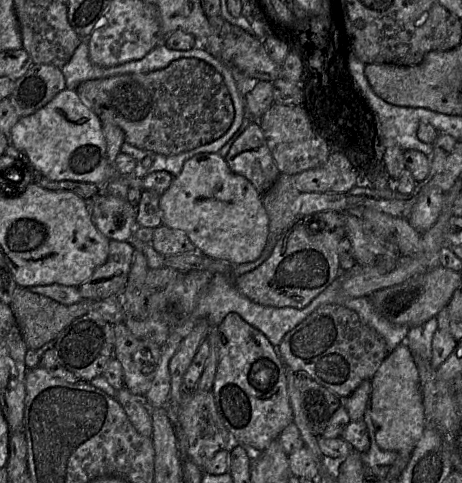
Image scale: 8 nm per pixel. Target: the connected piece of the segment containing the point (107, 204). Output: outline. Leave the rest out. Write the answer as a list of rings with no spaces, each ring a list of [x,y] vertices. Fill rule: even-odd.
[[[98,193],[84,200],[88,203],[99,232],[110,240],[130,241],[137,227],[137,208],[127,198],[124,200],[107,193]]]

